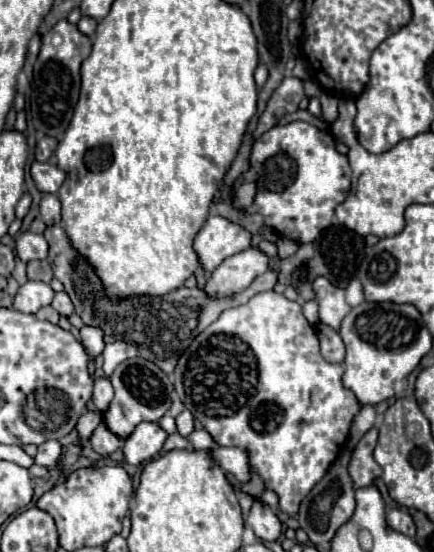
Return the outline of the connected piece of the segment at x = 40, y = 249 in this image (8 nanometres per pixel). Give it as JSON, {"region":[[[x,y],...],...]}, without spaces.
{"region":[[[26,231],[16,241],[16,253],[24,263],[28,263],[32,259],[46,259],[48,243],[46,243],[44,235],[36,235],[32,231]]]}

